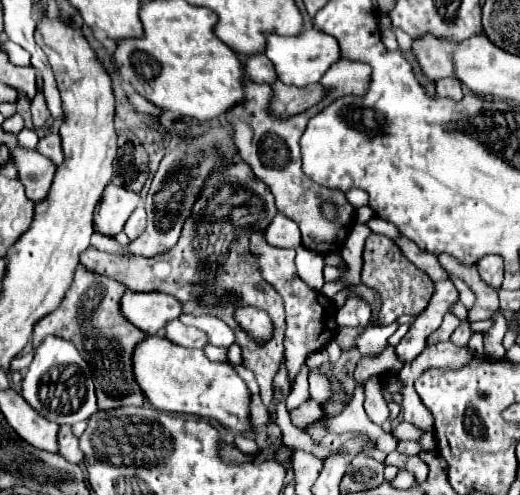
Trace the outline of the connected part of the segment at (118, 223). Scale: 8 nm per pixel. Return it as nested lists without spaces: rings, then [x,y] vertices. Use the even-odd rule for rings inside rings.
[[[109,183],[105,187],[105,195],[101,197],[101,201],[95,209],[93,229],[101,235],[115,237],[119,231],[123,231],[125,221],[129,219],[129,215],[133,213],[133,209],[137,207],[139,201],[141,199],[137,193]]]

